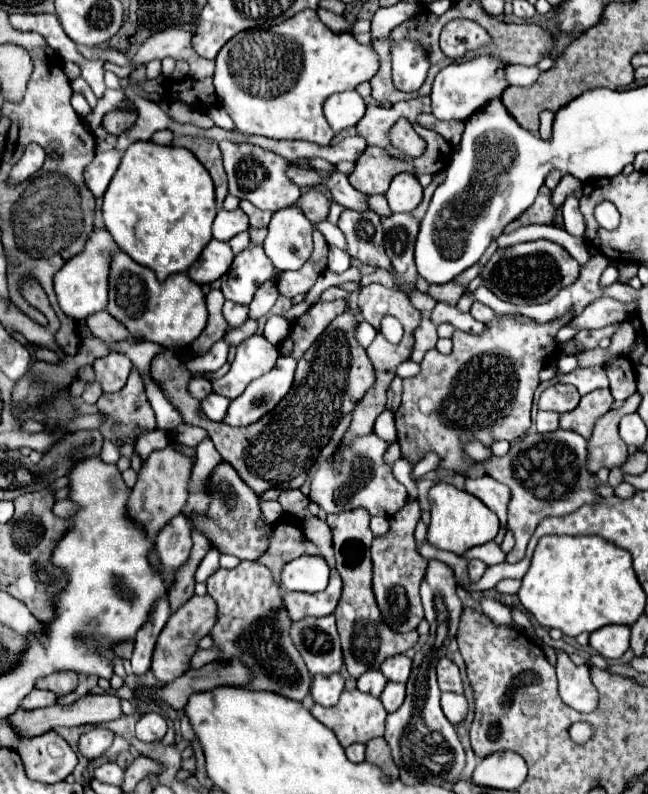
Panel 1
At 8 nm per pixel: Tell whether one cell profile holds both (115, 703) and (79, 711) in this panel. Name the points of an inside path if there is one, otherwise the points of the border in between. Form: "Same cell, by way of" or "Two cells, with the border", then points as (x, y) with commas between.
Same cell, by way of (98, 709)

